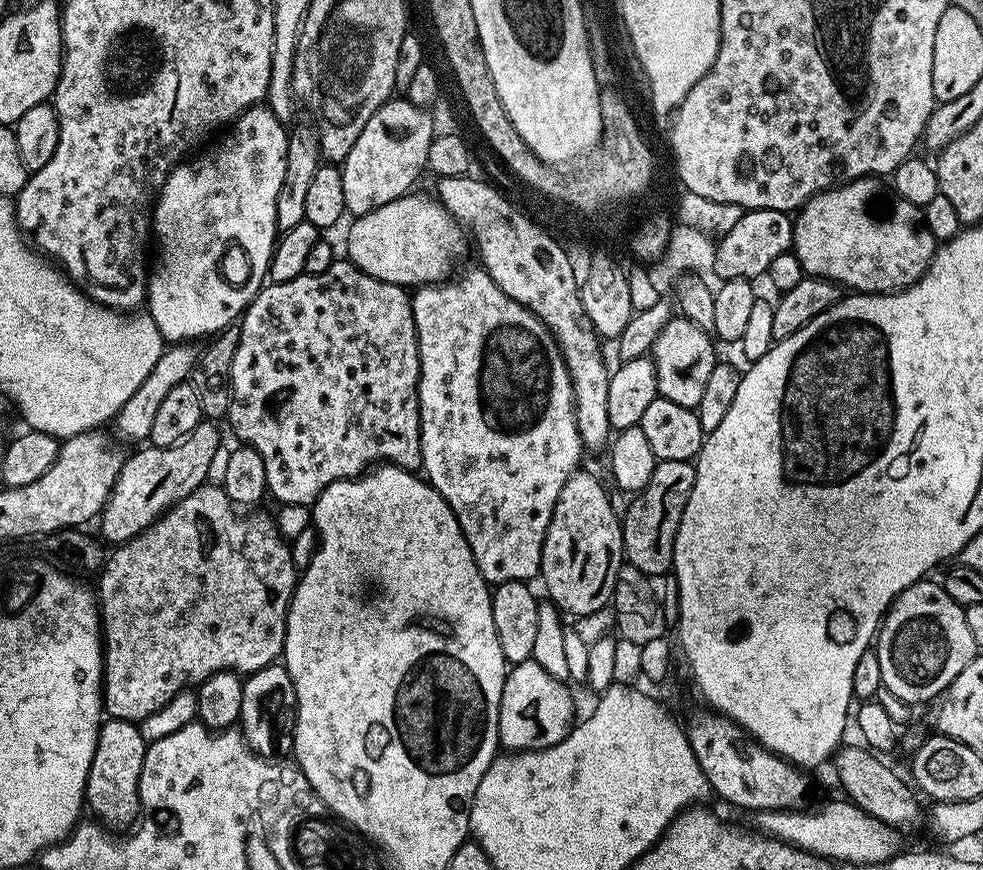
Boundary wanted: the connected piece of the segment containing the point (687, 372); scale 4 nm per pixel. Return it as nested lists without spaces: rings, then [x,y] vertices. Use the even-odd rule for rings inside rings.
[[[683,318],[667,320],[650,353],[656,365],[657,393],[670,402],[678,402],[678,406],[697,408],[702,402],[702,389],[710,379],[710,370],[714,370],[718,362],[715,346],[713,337],[694,322]]]

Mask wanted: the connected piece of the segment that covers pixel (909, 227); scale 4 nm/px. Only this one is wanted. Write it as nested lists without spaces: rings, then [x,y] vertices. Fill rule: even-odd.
[[[879,179],[850,180],[811,196],[799,209],[792,225],[791,251],[810,276],[830,280],[860,294],[883,294],[909,288],[924,276],[928,263],[936,252],[938,242],[925,228],[921,209],[897,198]]]

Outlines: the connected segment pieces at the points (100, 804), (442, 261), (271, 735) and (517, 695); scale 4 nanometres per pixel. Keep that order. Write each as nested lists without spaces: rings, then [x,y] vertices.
[[[105,719],[100,726],[98,734],[98,746],[94,750],[94,762],[90,762],[90,774],[86,782],[84,799],[87,807],[92,808],[92,812],[97,821],[105,829],[124,828],[135,825],[140,815],[140,775],[142,774],[142,762],[148,749],[148,744],[142,738],[139,723],[131,720]]]
[[[407,194],[396,201],[386,202],[376,210],[355,217],[351,222],[346,238],[346,256],[357,268],[366,274],[378,278],[382,282],[390,282],[401,286],[423,286],[439,284],[453,275],[452,267],[456,259],[464,252],[466,232],[456,223],[456,219],[448,213],[439,200],[428,196]]]
[[[283,663],[267,664],[244,680],[242,710],[238,721],[244,740],[263,760],[275,761],[275,756],[288,756],[292,751],[296,729],[296,695],[294,682]]]
[[[532,659],[511,665],[504,678],[502,702],[498,710],[501,745],[509,753],[535,752],[537,748],[549,748],[562,742],[577,719],[576,704],[567,687],[569,685],[565,681],[554,678],[554,674],[542,670],[542,666]]]

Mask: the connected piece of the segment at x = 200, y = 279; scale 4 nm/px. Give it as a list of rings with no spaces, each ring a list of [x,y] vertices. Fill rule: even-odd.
[[[257,106],[255,108],[247,108],[235,120],[232,130],[233,132],[217,148],[212,148],[209,152],[202,153],[197,160],[189,159],[187,162],[177,164],[168,173],[166,182],[160,187],[157,195],[154,211],[151,213],[151,231],[154,233],[155,243],[156,240],[160,243],[160,257],[157,258],[156,264],[154,260],[148,273],[146,312],[147,315],[151,316],[152,321],[156,323],[158,330],[164,335],[164,339],[169,345],[181,342],[196,342],[199,336],[212,338],[223,332],[224,329],[233,327],[243,317],[252,299],[264,287],[266,277],[269,275],[269,264],[273,248],[278,239],[276,207],[278,206],[278,190],[282,190],[282,178],[286,178],[286,150],[288,149],[289,129],[285,127],[281,120],[274,118],[274,114],[266,106]]]

